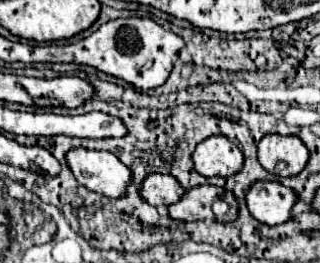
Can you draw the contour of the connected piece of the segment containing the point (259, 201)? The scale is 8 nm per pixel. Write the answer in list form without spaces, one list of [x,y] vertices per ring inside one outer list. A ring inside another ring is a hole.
[[[257,181],[249,187],[245,201],[249,213],[259,223],[279,225],[289,219],[297,195],[289,187],[283,187],[279,181]]]

